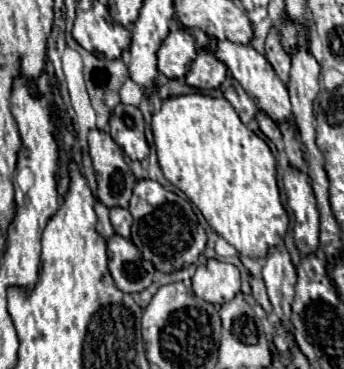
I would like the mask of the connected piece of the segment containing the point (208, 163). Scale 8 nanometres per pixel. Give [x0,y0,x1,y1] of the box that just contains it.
[152,93,288,257]

